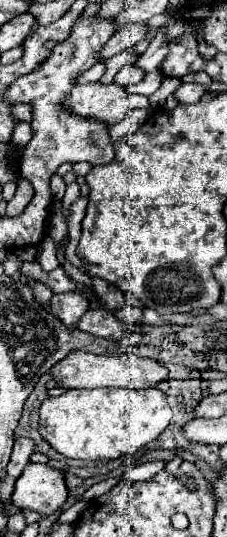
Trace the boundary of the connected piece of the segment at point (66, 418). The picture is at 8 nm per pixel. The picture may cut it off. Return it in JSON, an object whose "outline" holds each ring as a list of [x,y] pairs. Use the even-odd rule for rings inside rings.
{"outline":[[[67,389],[61,397],[45,399],[39,415],[39,435],[57,453],[69,459],[111,461],[155,441],[171,421],[171,407],[159,389]]]}

